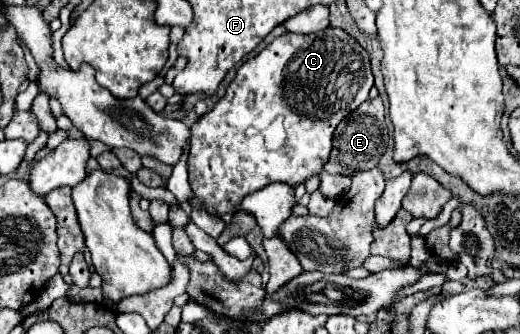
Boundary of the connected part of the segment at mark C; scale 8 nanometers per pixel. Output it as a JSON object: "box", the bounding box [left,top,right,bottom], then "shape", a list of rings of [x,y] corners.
{"box":[189,28,373,216],"shape":[[[325,28],[321,32],[315,34],[285,34],[281,38],[275,38],[267,48],[263,48],[255,58],[249,58],[239,70],[237,76],[233,78],[233,82],[227,88],[227,94],[215,104],[215,108],[211,112],[207,112],[205,116],[201,116],[193,126],[191,126],[191,152],[189,152],[189,182],[195,194],[195,202],[193,208],[197,210],[207,210],[213,216],[221,216],[221,214],[235,214],[235,204],[239,204],[243,200],[243,196],[261,190],[263,186],[271,184],[271,182],[283,182],[289,186],[297,186],[301,182],[305,182],[309,176],[319,174],[323,170],[323,164],[329,158],[331,152],[331,138],[333,138],[333,130],[337,128],[337,124],[349,114],[353,112],[359,104],[363,104],[369,96],[369,90],[373,88],[373,74],[371,74],[371,64],[369,64],[369,54],[363,50],[363,46],[353,40],[353,36],[349,36],[345,30],[341,28]]]}

